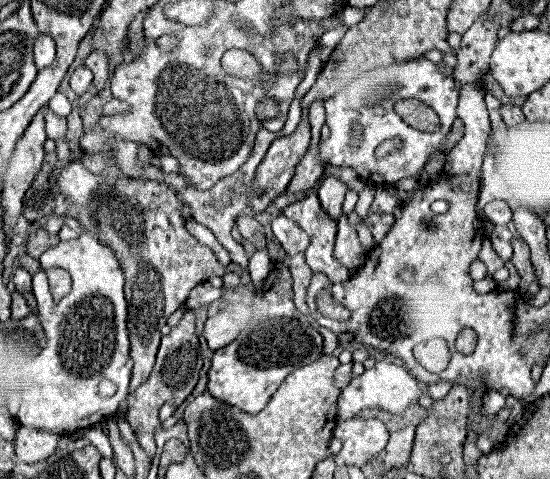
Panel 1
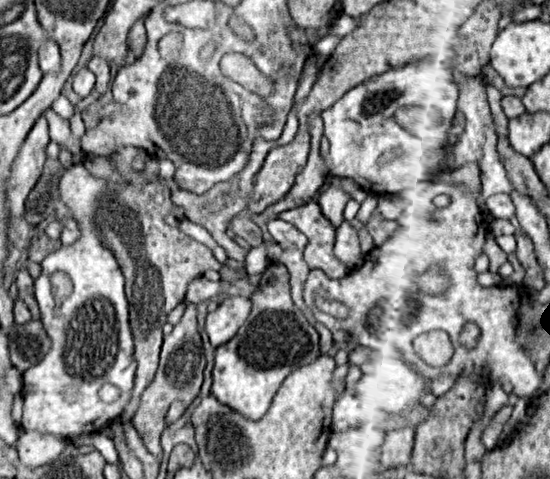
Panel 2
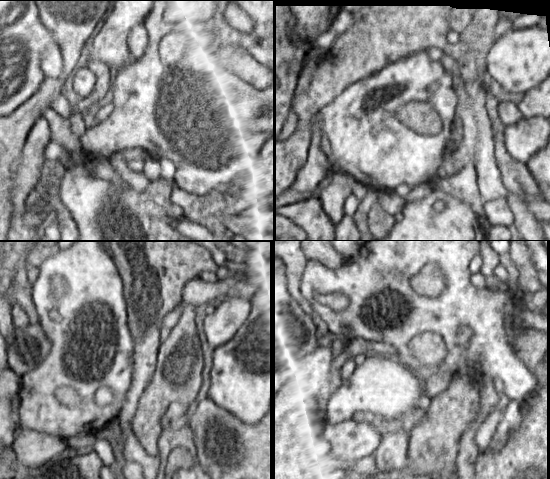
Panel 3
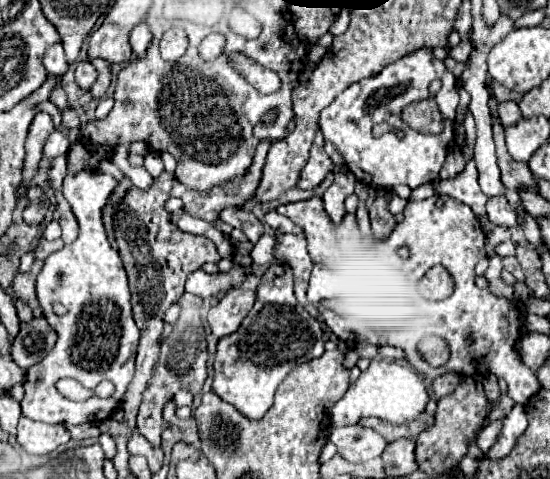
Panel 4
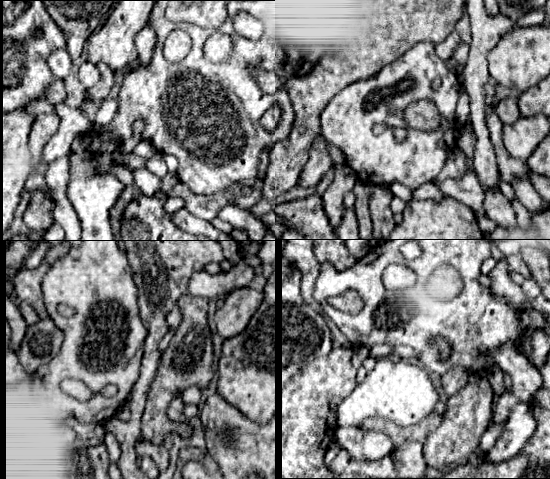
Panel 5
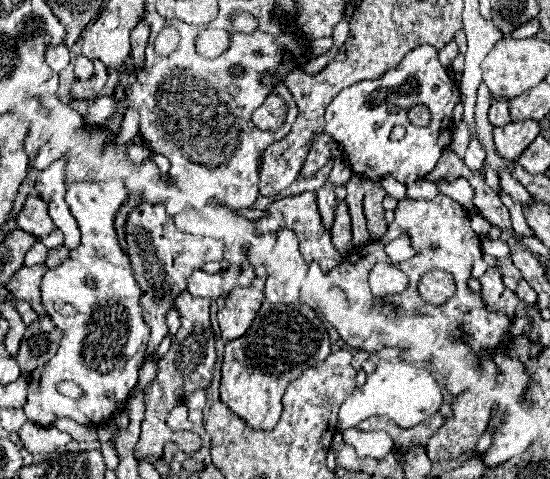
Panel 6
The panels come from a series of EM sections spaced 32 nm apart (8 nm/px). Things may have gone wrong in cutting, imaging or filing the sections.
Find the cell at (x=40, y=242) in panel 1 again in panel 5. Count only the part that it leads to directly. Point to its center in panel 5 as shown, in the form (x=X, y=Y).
(x=57, y=250)

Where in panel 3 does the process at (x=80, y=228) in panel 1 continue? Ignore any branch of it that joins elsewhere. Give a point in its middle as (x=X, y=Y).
(x=70, y=231)

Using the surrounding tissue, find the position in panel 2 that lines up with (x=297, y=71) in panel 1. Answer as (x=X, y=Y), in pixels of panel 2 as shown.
(x=294, y=78)

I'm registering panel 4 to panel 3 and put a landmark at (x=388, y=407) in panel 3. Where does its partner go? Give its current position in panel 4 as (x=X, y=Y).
(x=393, y=411)

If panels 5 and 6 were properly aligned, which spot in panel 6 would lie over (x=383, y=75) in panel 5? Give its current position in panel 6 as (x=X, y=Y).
(x=388, y=75)

